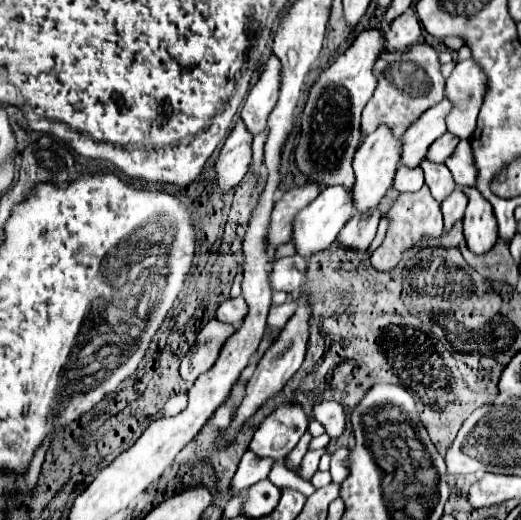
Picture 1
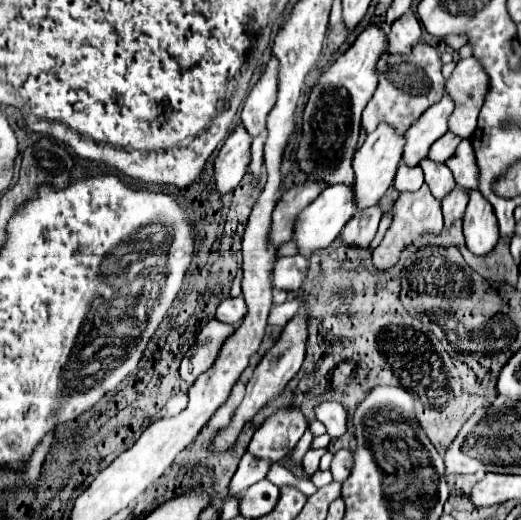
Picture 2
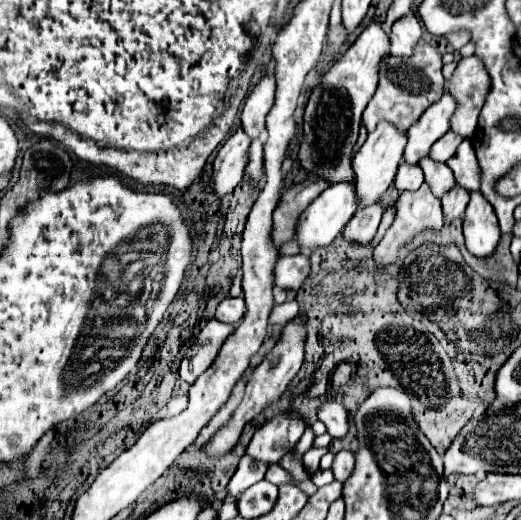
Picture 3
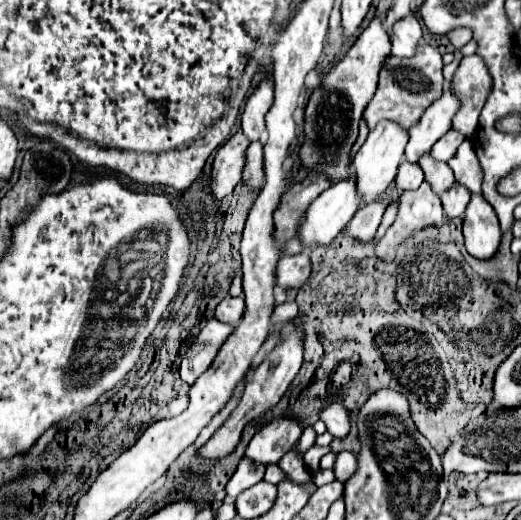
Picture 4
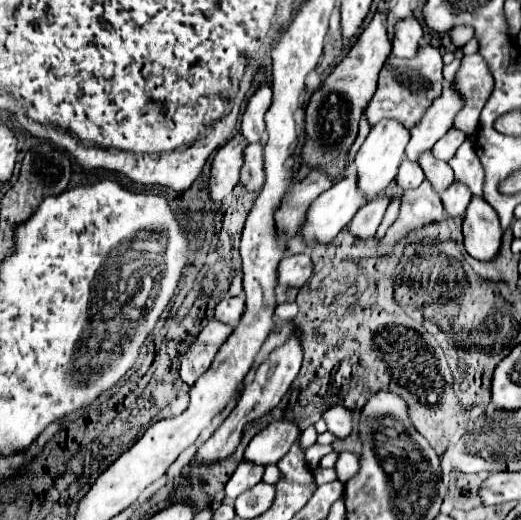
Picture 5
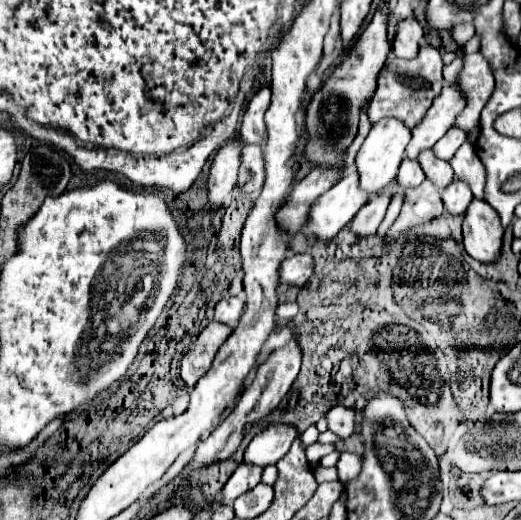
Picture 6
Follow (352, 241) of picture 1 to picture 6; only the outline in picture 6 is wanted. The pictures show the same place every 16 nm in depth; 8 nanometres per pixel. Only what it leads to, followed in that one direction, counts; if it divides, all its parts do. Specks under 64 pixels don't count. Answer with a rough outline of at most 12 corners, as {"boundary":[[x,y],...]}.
{"boundary":[[382,192],[366,202],[350,222],[362,238],[376,234],[390,194]]}

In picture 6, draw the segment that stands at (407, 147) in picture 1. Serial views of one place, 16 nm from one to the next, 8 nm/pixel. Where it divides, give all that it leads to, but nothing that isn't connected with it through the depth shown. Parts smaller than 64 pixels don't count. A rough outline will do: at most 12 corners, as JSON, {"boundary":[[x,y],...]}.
{"boundary":[[444,84],[412,128],[406,158],[432,148],[464,108],[456,84]]}

